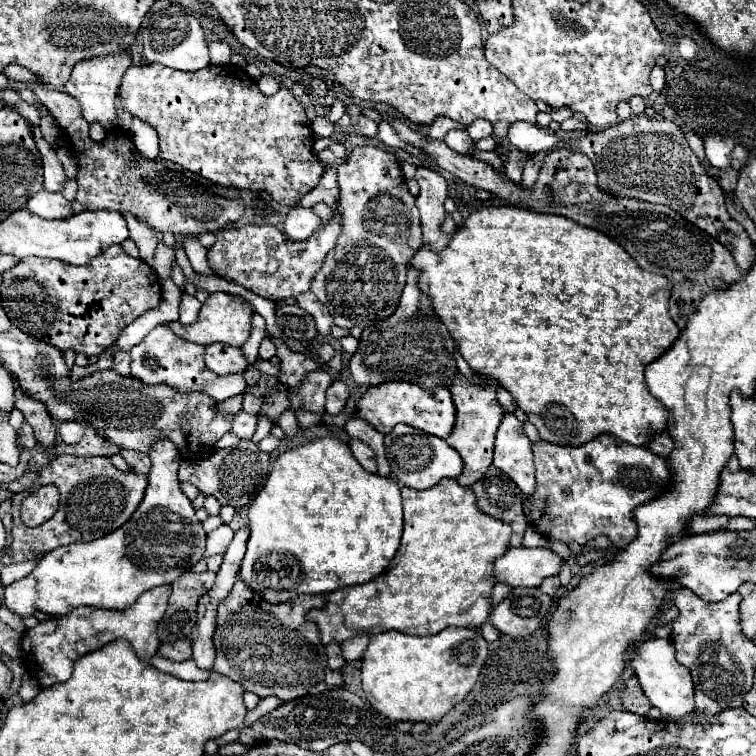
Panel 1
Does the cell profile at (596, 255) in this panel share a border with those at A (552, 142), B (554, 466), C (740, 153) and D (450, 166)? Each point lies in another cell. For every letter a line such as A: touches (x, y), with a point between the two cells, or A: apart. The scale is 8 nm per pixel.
A: apart
B: touches (592, 439)
C: apart
D: touches (607, 237)

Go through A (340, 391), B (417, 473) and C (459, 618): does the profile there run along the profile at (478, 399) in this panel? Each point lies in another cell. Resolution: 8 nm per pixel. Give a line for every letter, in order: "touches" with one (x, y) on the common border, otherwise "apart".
A: apart
B: touches (457, 453)
C: touches (461, 484)

